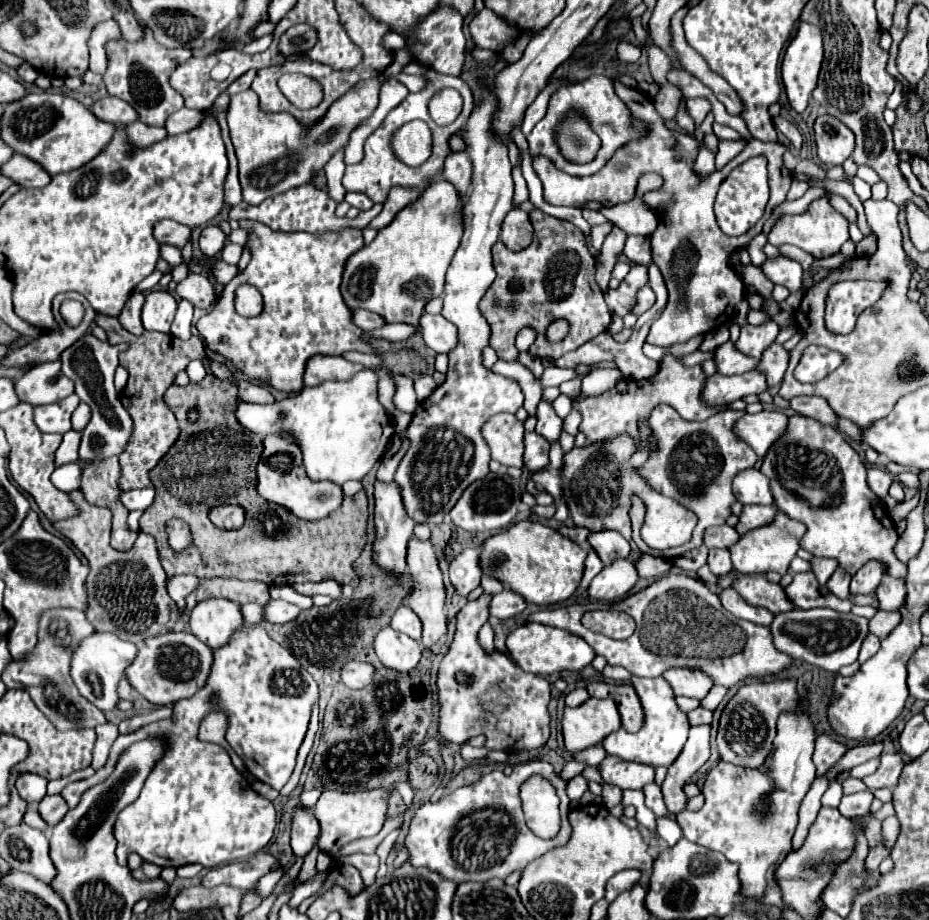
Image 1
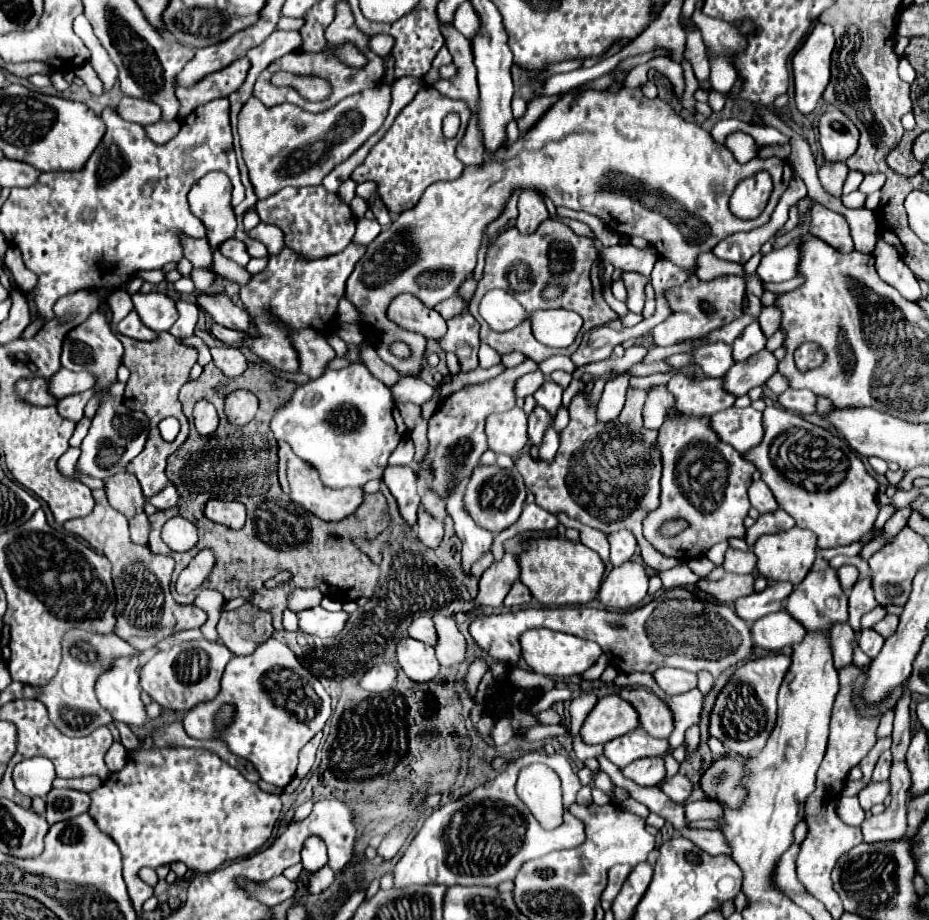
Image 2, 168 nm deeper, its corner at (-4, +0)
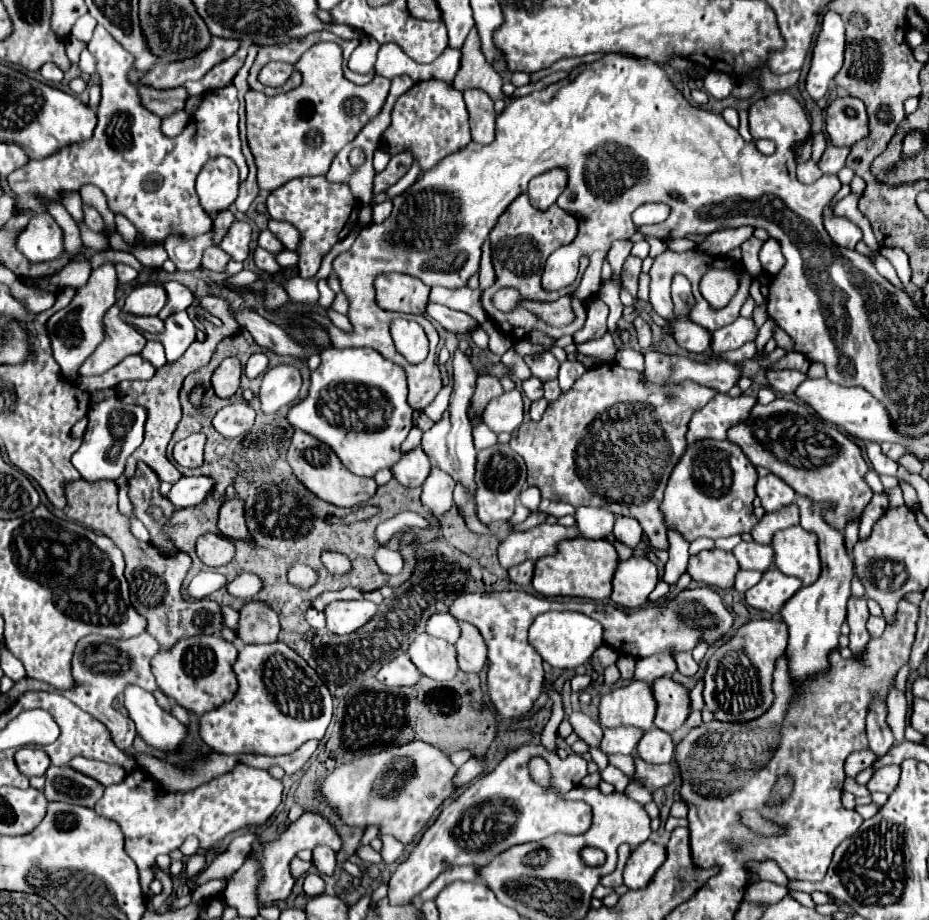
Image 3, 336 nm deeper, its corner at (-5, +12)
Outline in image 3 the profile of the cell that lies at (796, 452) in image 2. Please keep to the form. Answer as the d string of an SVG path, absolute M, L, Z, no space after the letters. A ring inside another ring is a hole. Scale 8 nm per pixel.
M776 398L766 406L756 404L746 422L740 422L728 430L728 440L738 444L744 450L744 454L750 458L750 462L754 462L754 466L768 468L772 474L776 474L786 484L790 484L796 494L810 496L812 500L836 502L836 510L826 510L824 516L838 530L846 526L846 520L854 520L854 516L860 516L872 498L872 490L864 482L864 474L868 472L868 466L862 458L860 448L846 434L842 434L834 424L826 424L804 402L798 402L792 398Z

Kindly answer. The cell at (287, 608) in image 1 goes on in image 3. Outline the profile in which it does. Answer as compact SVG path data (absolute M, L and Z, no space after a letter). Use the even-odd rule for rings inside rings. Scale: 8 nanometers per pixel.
M350 600L350 602L332 602L326 608L328 630L336 634L352 634L376 616L378 606L368 600Z

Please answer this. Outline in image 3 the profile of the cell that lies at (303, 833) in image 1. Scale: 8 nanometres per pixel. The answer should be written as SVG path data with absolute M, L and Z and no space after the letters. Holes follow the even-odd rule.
M318 846L314 850L314 866L318 868L320 874L332 876L336 870L336 852L330 852L330 848Z

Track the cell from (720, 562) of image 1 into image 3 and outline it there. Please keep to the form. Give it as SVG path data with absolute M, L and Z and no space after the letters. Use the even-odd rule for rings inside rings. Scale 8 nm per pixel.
M740 542L732 554L736 556L742 570L766 572L774 562L772 546L762 546L758 542Z

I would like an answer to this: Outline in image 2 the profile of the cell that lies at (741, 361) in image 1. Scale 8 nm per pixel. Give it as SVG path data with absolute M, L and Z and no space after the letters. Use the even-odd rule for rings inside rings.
M725 342L701 346L693 350L693 356L695 356L695 362L703 368L705 376L713 376L713 378L725 376L725 372L729 372L729 368L735 364L733 348Z

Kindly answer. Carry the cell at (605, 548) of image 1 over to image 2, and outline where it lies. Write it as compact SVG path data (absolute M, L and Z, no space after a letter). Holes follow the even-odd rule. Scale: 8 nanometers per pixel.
M619 530L607 536L609 546L611 546L611 562L613 566L621 566L623 562L631 560L631 556L635 554L637 542L635 536L629 530Z

